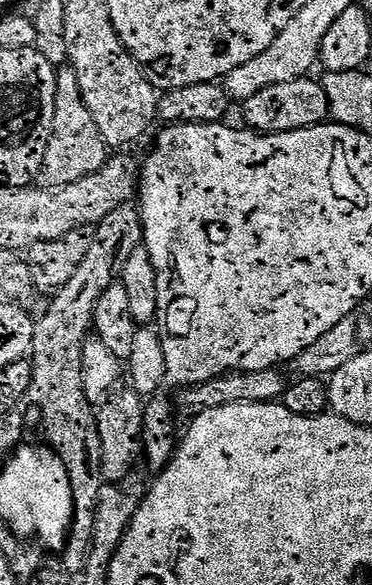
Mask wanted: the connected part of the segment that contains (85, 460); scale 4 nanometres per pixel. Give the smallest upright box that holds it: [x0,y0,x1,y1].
[32,203,143,557]

